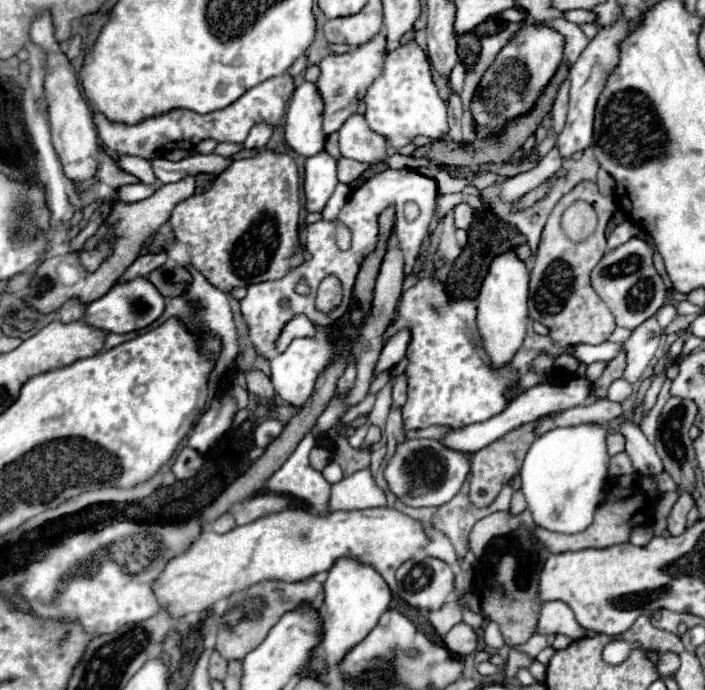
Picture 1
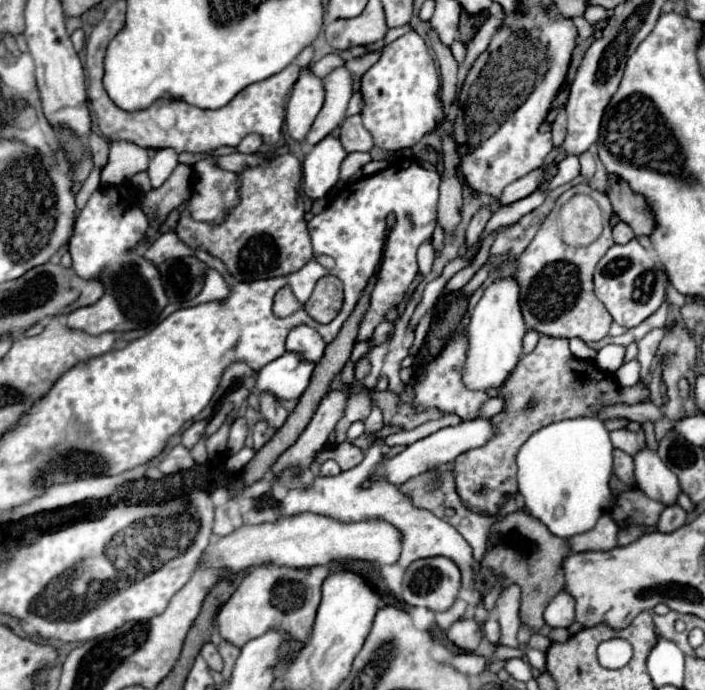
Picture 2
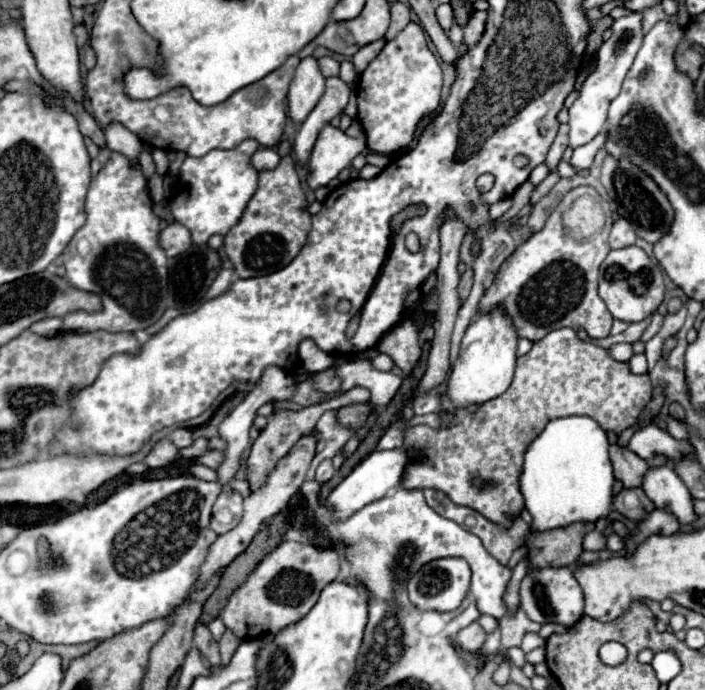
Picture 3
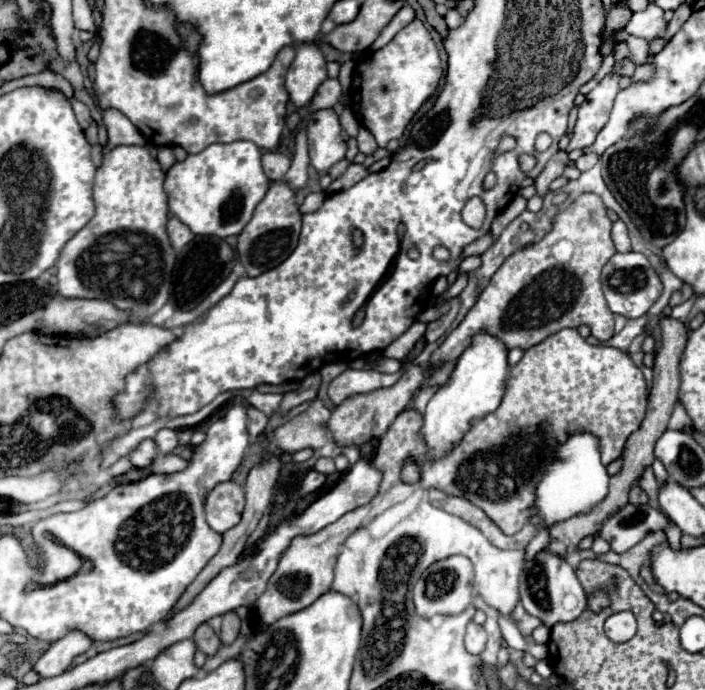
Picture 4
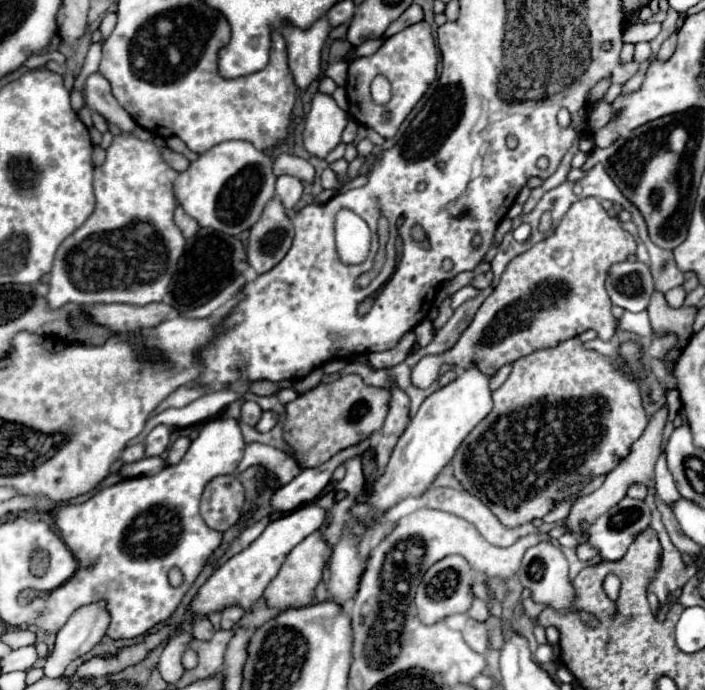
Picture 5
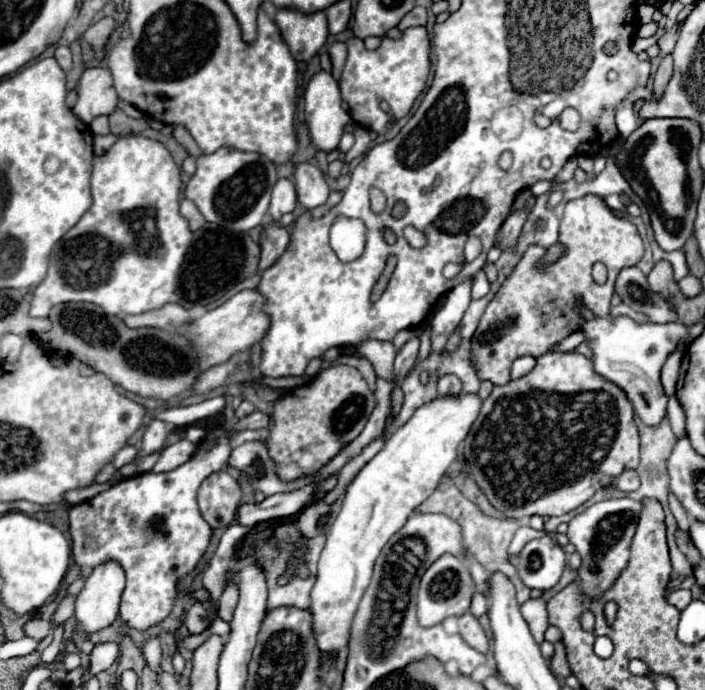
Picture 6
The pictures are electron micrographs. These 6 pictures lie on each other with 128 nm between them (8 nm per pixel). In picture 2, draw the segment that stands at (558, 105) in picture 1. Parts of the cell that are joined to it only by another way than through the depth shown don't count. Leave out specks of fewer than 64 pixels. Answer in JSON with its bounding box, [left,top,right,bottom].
[552,110,566,148]

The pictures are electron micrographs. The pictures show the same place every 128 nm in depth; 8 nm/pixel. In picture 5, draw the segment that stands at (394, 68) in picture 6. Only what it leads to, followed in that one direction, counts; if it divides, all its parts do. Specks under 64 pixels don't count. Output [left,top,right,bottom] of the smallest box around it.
[346,20,438,138]

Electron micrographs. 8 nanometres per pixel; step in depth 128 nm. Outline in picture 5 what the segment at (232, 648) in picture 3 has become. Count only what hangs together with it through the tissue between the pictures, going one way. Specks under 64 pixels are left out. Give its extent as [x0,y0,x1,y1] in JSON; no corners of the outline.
[222,606,244,630]

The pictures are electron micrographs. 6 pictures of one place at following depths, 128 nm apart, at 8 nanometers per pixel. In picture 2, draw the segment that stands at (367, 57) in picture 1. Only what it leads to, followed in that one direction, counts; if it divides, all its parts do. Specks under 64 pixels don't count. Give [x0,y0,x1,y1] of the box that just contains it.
[304,66,352,148]

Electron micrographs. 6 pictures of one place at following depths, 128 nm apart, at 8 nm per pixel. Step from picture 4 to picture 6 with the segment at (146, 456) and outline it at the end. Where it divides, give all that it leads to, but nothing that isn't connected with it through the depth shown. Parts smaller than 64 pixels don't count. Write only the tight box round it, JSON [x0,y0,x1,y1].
[112,446,136,470]

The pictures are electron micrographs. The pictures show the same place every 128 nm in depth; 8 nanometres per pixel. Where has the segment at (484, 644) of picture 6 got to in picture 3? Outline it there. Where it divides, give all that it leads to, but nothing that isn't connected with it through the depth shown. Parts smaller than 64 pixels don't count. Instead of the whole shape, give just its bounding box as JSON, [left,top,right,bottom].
[456,622,486,654]

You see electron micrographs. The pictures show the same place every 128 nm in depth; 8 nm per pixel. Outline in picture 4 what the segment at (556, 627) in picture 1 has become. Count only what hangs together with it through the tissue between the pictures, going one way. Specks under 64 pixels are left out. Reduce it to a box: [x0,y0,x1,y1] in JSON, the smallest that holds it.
[520,548,586,628]

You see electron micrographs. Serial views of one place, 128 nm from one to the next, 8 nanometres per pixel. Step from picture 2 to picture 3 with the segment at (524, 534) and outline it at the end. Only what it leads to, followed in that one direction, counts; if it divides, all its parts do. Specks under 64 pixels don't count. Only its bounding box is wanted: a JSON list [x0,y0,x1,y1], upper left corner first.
[526,522,594,566]

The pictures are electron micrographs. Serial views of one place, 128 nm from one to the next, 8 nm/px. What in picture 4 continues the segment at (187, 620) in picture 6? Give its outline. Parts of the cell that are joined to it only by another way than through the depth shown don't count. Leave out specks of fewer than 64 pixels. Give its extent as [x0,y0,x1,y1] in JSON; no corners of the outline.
[194,624,220,654]

